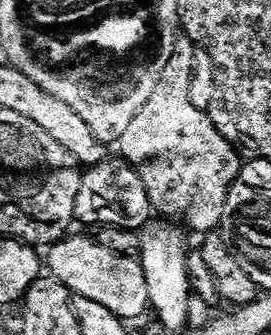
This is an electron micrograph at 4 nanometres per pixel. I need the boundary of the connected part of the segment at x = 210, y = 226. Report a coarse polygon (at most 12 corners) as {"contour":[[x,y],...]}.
{"contour":[[178,39],[118,149],[157,216],[212,233],[237,148],[192,100]]}

